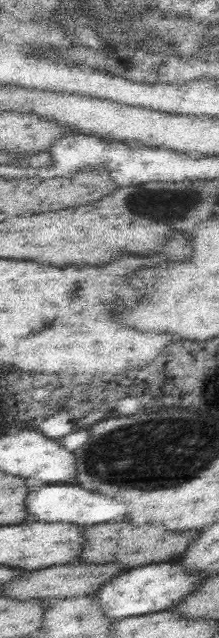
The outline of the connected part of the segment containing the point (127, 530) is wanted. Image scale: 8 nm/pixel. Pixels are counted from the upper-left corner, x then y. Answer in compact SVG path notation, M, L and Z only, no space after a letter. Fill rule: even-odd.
M116 522L116 524L100 524L100 526L88 526L82 532L84 544L76 560L72 562L84 562L86 564L122 564L124 569L132 569L134 566L142 564L168 563L174 560L183 550L186 550L191 540L198 536L197 532L184 532L184 534L174 534L166 532L164 528L150 528L148 532L140 528L132 528L128 522Z

